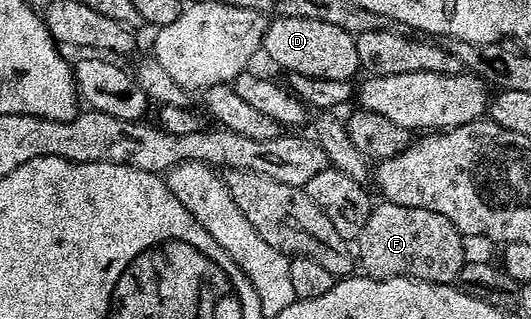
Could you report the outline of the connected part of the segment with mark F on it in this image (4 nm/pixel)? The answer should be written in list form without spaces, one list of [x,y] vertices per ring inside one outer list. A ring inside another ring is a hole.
[[[390,203],[376,204],[372,208],[369,219],[365,219],[365,227],[357,238],[357,261],[368,277],[411,277],[415,281],[431,281],[435,285],[449,285],[458,282],[459,272],[465,263],[463,260],[464,236],[445,215],[437,215],[437,211],[425,211],[421,207],[405,207]]]

